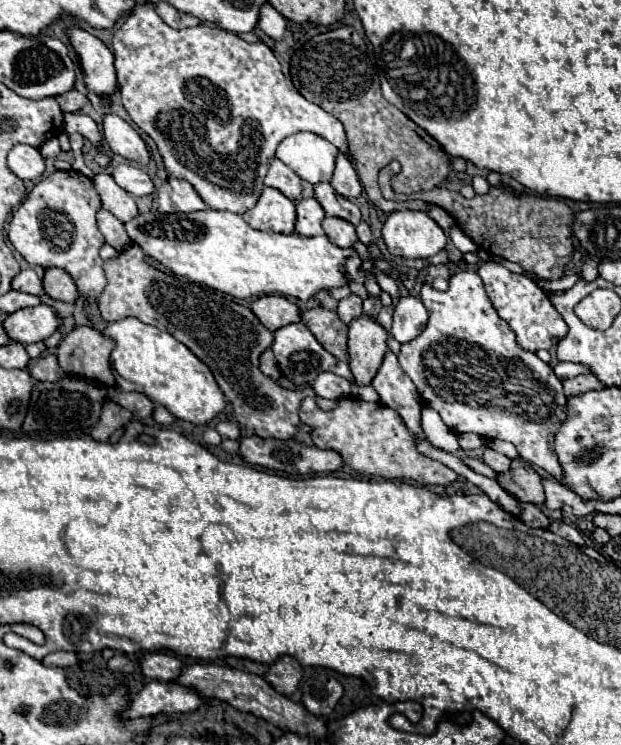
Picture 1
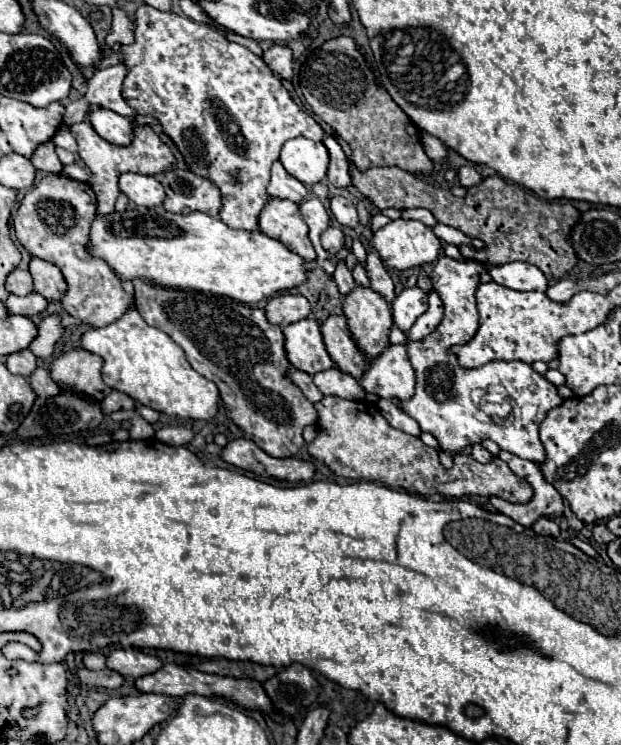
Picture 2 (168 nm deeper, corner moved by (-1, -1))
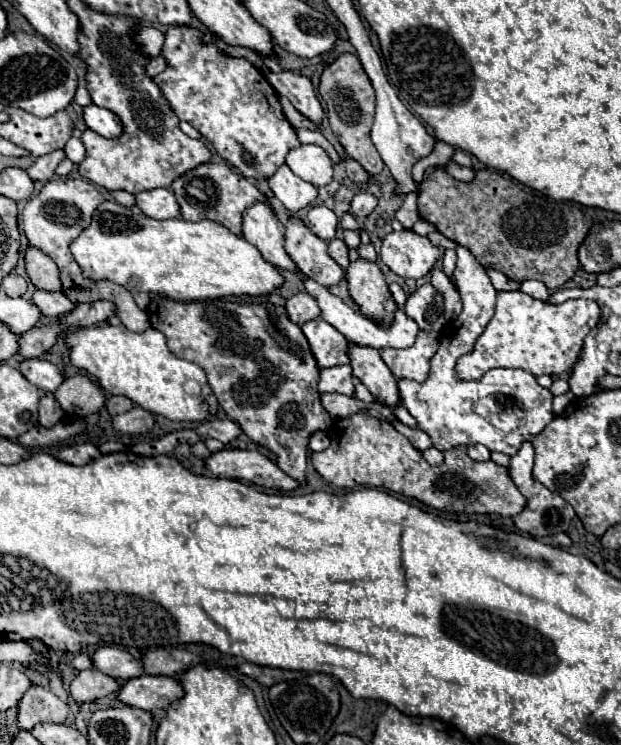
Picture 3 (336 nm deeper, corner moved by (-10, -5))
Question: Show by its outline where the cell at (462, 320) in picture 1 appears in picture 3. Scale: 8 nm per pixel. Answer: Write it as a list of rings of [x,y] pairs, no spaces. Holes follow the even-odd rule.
[[[457,247],[457,267],[451,277],[461,295],[463,311],[443,329],[441,345],[431,359],[427,381],[399,381],[401,405],[417,419],[419,429],[431,437],[433,447],[439,451],[481,443],[491,451],[515,455],[525,441],[533,441],[533,437],[539,435],[551,419],[555,419],[553,395],[523,369],[491,369],[481,377],[481,381],[459,381],[455,377],[455,361],[469,351],[469,341],[477,341],[495,313],[497,291],[491,285],[485,267],[481,267],[465,247]]]

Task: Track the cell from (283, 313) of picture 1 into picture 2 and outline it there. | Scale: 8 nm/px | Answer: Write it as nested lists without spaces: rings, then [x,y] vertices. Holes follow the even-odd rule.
[[[292,293],[274,295],[272,299],[268,299],[266,315],[270,323],[284,327],[294,321],[306,319],[310,315],[310,303],[302,295],[292,295]]]

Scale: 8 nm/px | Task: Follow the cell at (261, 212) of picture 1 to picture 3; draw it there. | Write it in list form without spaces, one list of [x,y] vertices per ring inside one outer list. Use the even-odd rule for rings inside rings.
[[[289,217],[285,225],[285,251],[293,263],[319,285],[337,285],[343,279],[343,269],[329,257],[327,243],[297,217]]]

